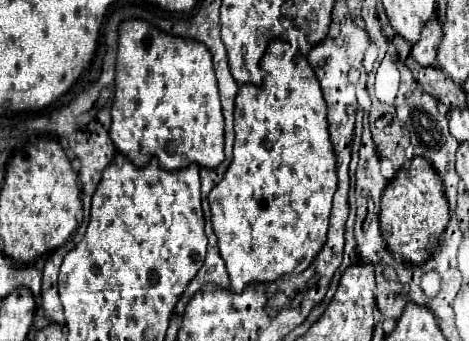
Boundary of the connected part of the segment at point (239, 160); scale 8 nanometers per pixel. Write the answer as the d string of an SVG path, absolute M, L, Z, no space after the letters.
M273 39L267 45L267 51L261 59L261 69L265 71L265 79L261 85L253 83L243 83L239 87L239 93L235 97L235 145L233 145L233 161L227 167L223 179L211 189L209 195L209 207L211 207L211 221L213 221L213 231L219 239L219 251L221 257L227 265L227 273L231 277L231 289L233 291L243 291L247 283L259 281L275 281L281 275L287 273L301 273L309 267L313 257L319 253L327 239L327 225L329 225L329 213L331 213L331 201L333 193L337 189L337 175L335 175L335 153L333 145L329 141L329 131L327 131L327 107L321 95L321 85L319 79L315 79L315 71L311 71L311 65L307 63L305 55L299 55L299 51L291 49L291 45L283 39Z

